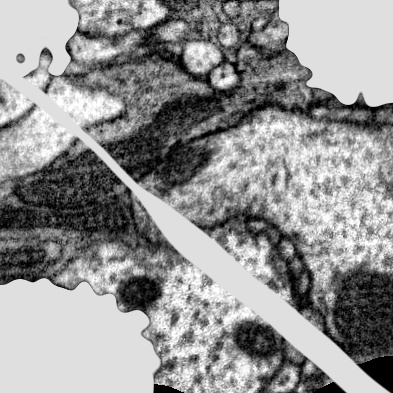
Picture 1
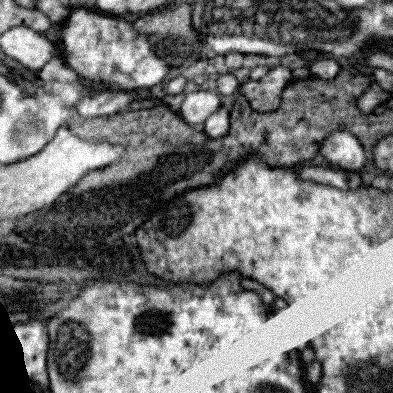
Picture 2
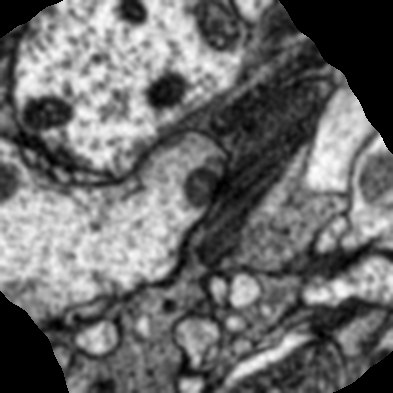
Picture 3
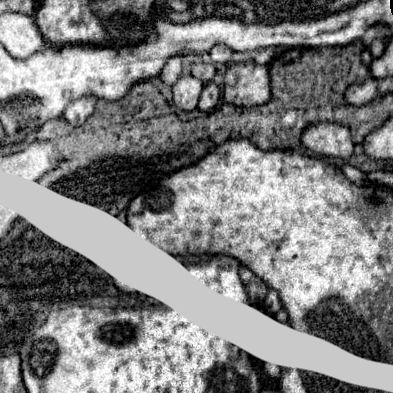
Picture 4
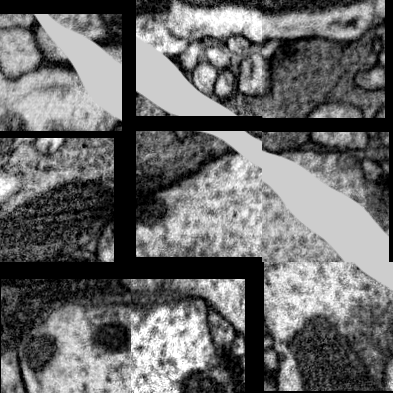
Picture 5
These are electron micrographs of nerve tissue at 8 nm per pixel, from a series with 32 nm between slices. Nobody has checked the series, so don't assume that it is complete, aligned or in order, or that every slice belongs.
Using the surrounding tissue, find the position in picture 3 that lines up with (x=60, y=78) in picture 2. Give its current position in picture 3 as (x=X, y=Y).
(x=383, y=235)

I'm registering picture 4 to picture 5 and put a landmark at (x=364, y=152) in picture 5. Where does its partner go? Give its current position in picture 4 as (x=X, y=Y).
(x=348, y=160)

